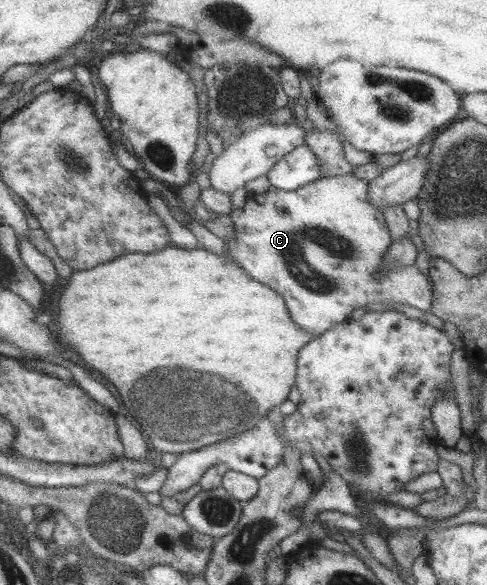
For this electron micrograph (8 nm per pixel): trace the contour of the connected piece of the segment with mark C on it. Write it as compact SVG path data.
M352 174L320 177L291 191L283 191L270 185L267 190L264 190L260 194L248 192L244 205L241 208L232 209L229 216L233 224L233 238L227 243L225 242L225 247L229 255L244 269L244 272L252 280L258 280L260 284L266 284L268 288L272 288L274 292L282 297L290 315L290 320L294 324L297 324L304 332L309 332L317 337L325 330L332 328L335 324L348 321L351 318L350 312L354 308L360 308L360 306L372 304L372 302L407 304L422 312L431 308L433 297L432 283L428 283L428 280L416 269L415 265L404 266L403 264L393 264L393 266L387 266L383 262L383 252L387 251L388 246L391 244L390 235L388 233L388 227L386 227L385 219L383 218L383 211L378 210L373 204L370 204L369 200L367 202L367 181L364 179L358 179Z

